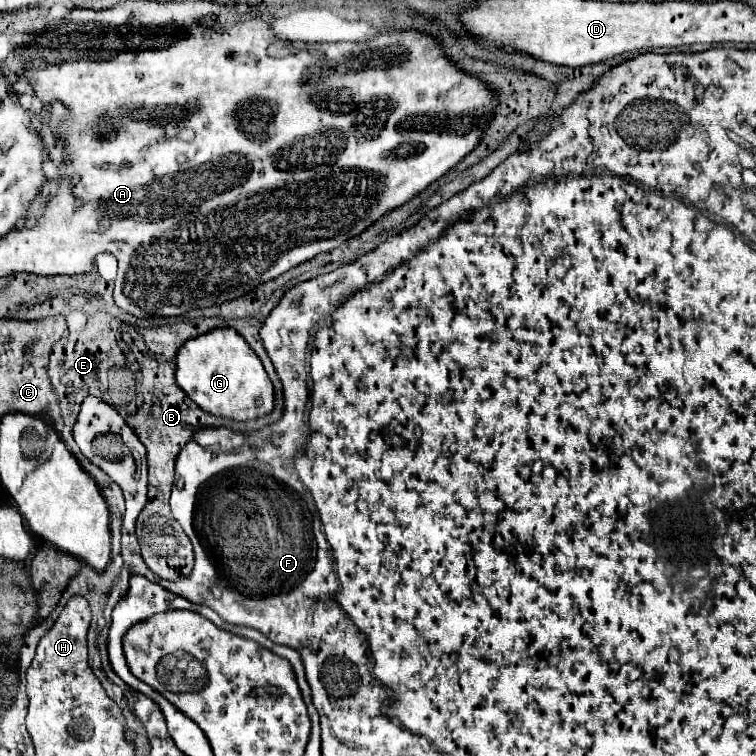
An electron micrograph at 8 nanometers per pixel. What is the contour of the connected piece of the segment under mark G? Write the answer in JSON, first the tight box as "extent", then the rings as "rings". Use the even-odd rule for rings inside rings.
{"extent":[176,329,274,421],"rings":[[[212,329],[186,341],[176,355],[176,383],[202,411],[216,417],[252,421],[274,409],[274,385],[258,355],[234,329]]]}

